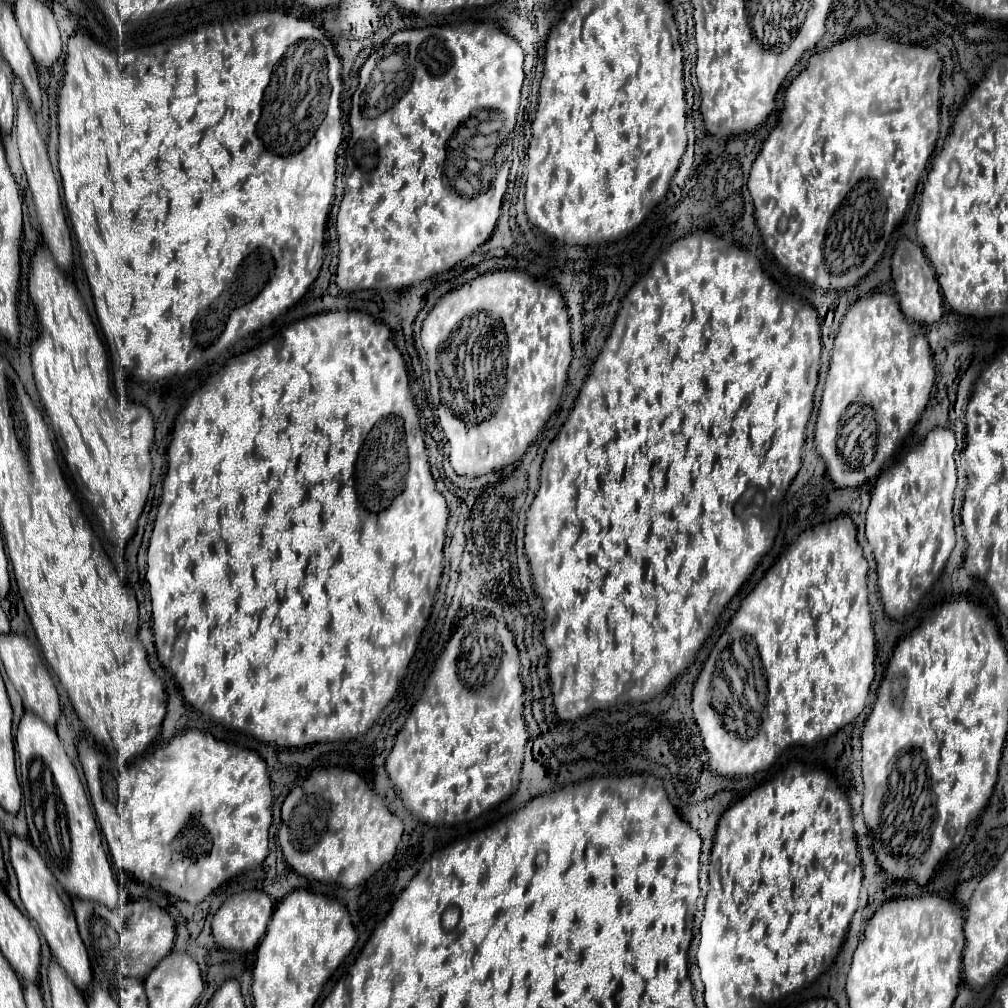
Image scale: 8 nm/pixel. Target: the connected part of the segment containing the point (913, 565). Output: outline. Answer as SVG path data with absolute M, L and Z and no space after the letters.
M935 427L911 453L905 453L899 461L887 467L871 487L871 505L867 509L867 541L873 547L877 561L877 583L885 613L893 619L913 611L919 605L923 593L939 579L945 561L955 545L953 531L953 495L957 485L955 475L955 433L945 427Z

